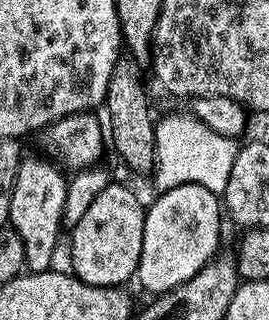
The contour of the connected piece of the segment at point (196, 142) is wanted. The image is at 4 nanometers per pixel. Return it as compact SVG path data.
M191 112L172 113L169 117L159 118L156 121L156 177L157 190L173 189L186 183L194 183L206 187L217 195L223 194L226 179L230 179L230 167L234 167L234 155L238 148L237 142L226 135L218 135L218 131L210 131L206 123L193 117Z

